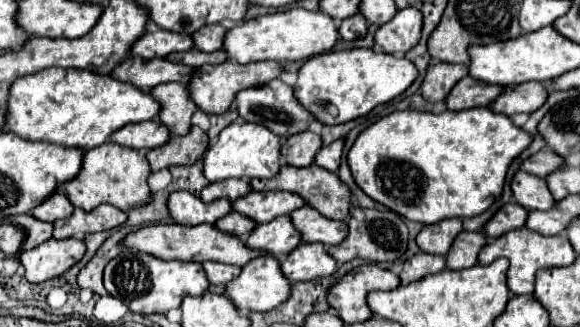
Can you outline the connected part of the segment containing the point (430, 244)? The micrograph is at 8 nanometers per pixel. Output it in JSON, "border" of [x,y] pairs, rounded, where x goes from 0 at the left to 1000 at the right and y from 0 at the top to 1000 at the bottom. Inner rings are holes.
{"border":[[[774,670],[774,676],[760,676],[753,688],[736,688],[719,719],[719,749],[733,774],[767,780],[774,768],[774,755],[781,749],[781,731],[795,706],[798,706],[795,670]]]}

